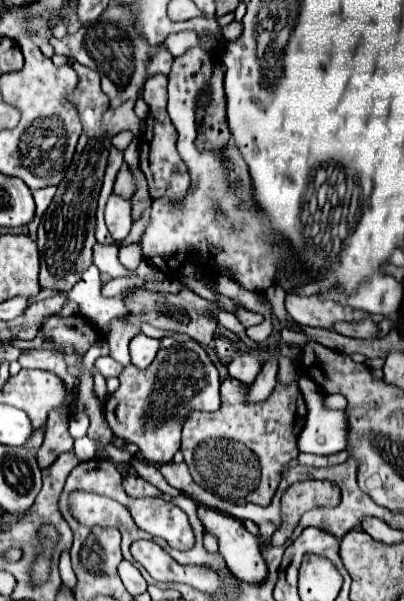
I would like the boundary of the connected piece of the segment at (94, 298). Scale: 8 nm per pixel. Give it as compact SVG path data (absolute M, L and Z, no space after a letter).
M86 272L72 290L63 294L68 300L76 302L80 312L88 316L88 320L92 320L94 324L106 324L112 318L122 318L128 314L128 308L120 298L104 298L100 296L100 290L92 290L90 286L86 286Z

